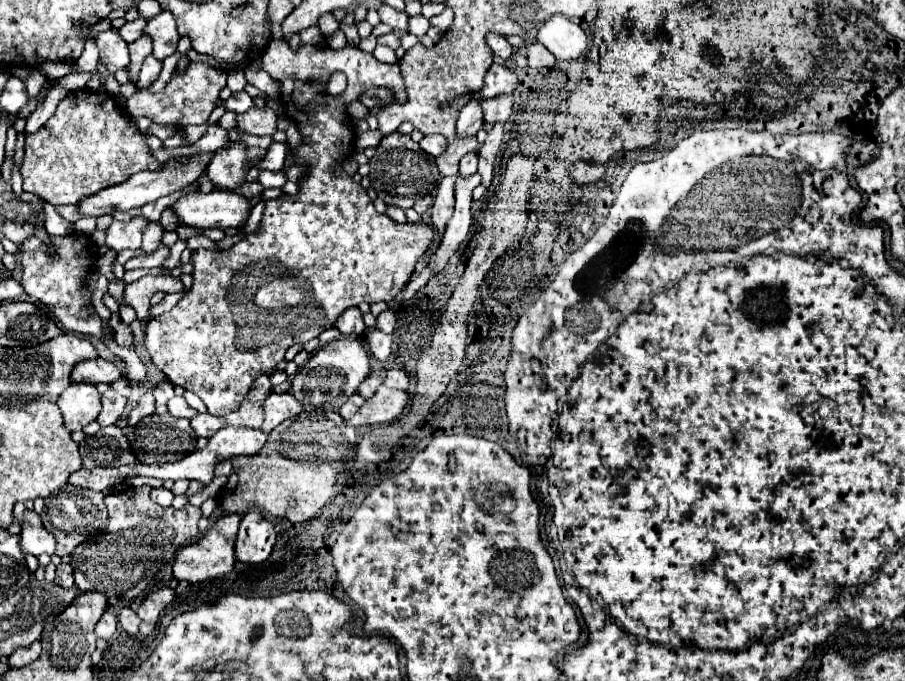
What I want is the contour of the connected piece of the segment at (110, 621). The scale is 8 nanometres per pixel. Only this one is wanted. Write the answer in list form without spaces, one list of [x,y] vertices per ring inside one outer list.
[[[110,608],[110,610],[106,610],[106,612],[102,614],[100,622],[96,624],[96,636],[98,636],[98,638],[106,638],[106,640],[108,640],[108,638],[116,632],[116,628],[118,628],[116,614],[114,614],[114,610]]]

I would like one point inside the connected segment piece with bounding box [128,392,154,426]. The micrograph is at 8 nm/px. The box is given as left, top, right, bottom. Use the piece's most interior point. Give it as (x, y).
(144, 406)

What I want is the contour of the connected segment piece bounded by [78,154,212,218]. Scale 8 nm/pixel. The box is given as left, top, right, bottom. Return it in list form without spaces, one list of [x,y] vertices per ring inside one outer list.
[[[200,154],[200,156],[192,156],[188,162],[184,164],[178,164],[174,160],[168,160],[164,164],[162,170],[156,170],[156,172],[138,172],[136,176],[128,178],[124,184],[116,184],[112,188],[104,188],[104,192],[96,192],[96,196],[86,196],[84,200],[80,200],[78,204],[78,210],[82,214],[82,218],[98,218],[98,216],[104,216],[104,214],[110,214],[114,210],[132,210],[132,208],[140,208],[148,202],[154,202],[162,196],[168,196],[172,192],[180,192],[182,188],[186,188],[190,182],[194,182],[204,170],[206,170],[206,164],[210,162],[212,154]]]

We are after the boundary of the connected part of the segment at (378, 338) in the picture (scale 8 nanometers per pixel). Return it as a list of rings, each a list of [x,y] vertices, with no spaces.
[[[372,330],[368,338],[368,352],[372,358],[384,362],[390,356],[390,346],[392,346],[392,336],[384,334],[380,330]]]

